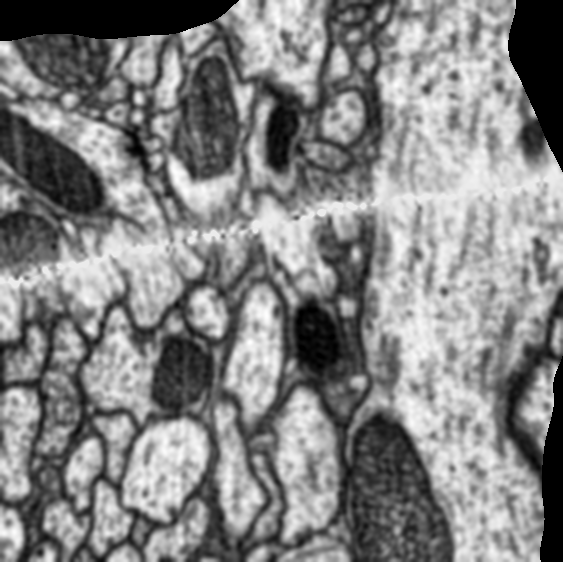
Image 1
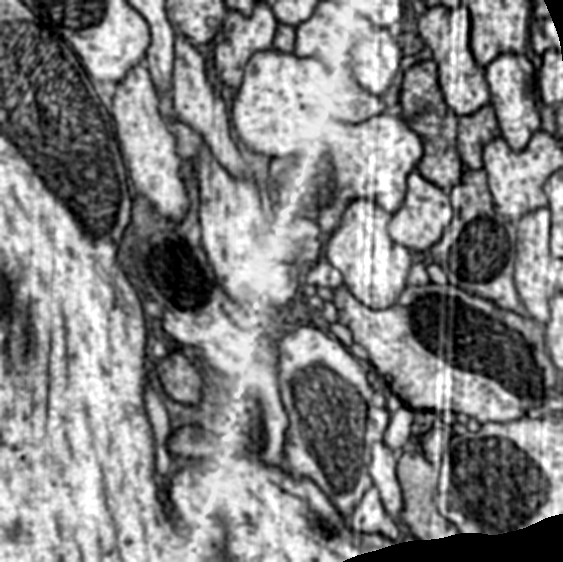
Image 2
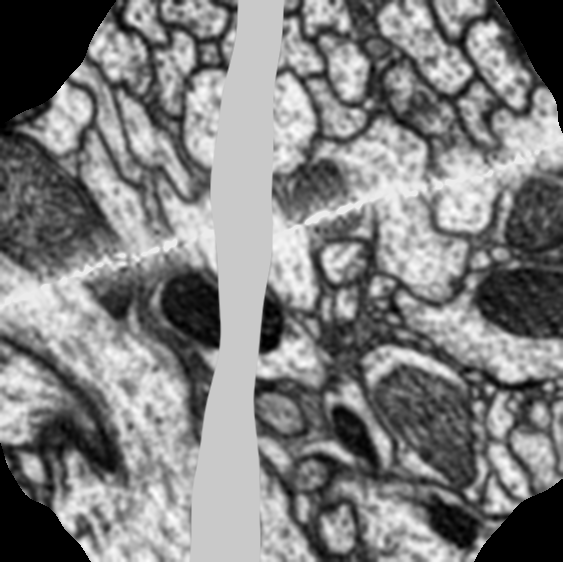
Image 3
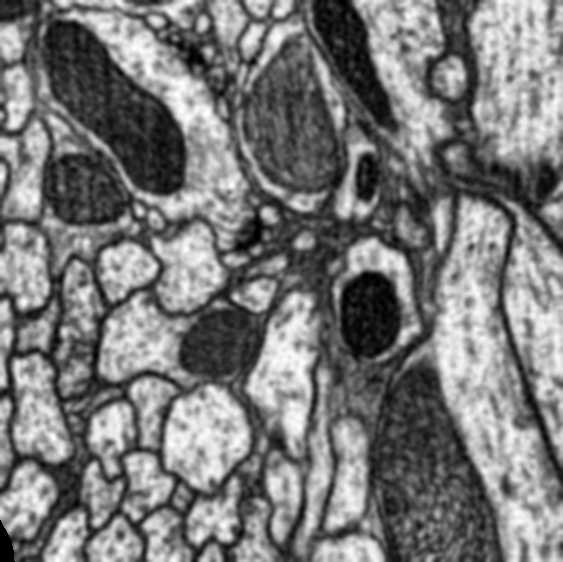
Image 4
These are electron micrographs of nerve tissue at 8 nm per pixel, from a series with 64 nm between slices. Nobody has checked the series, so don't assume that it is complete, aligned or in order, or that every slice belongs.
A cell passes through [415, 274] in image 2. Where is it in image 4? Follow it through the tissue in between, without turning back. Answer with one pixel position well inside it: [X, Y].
[155, 221]

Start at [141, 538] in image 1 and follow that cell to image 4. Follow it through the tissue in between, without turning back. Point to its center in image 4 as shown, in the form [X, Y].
[181, 499]

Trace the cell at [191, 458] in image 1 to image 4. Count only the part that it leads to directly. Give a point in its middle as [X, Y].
[206, 433]

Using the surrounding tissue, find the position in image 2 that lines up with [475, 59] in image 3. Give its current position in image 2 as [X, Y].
[494, 83]

